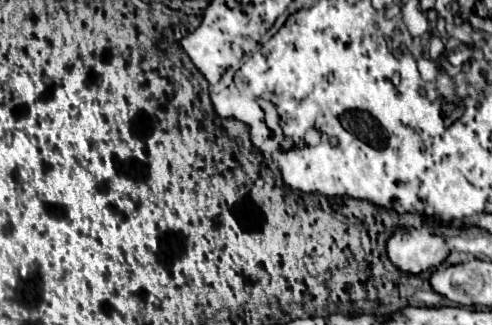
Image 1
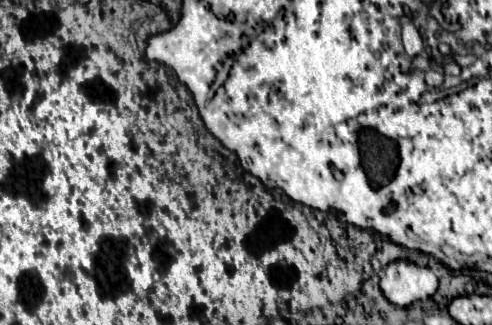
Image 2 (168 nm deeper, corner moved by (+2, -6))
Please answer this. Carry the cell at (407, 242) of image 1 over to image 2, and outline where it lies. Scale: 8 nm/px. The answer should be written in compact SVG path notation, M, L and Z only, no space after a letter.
M396 259L386 265L384 277L380 277L380 289L392 303L408 307L414 301L430 297L438 289L438 277L428 265Z

